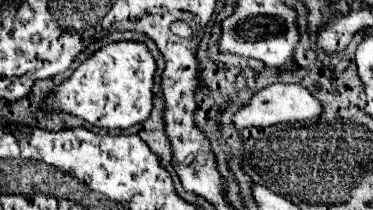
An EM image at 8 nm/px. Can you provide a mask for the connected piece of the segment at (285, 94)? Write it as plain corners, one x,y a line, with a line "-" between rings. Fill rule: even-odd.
271,84
263,90
257,90
251,100
235,112
233,116
233,126
237,130
243,130
243,128
249,128
249,126
273,126
273,124
279,124
279,122
289,122
289,120
297,120
297,122
303,122
303,120
311,120
315,116
321,114
321,104
317,98
313,98
309,94
307,88
303,88
301,84

